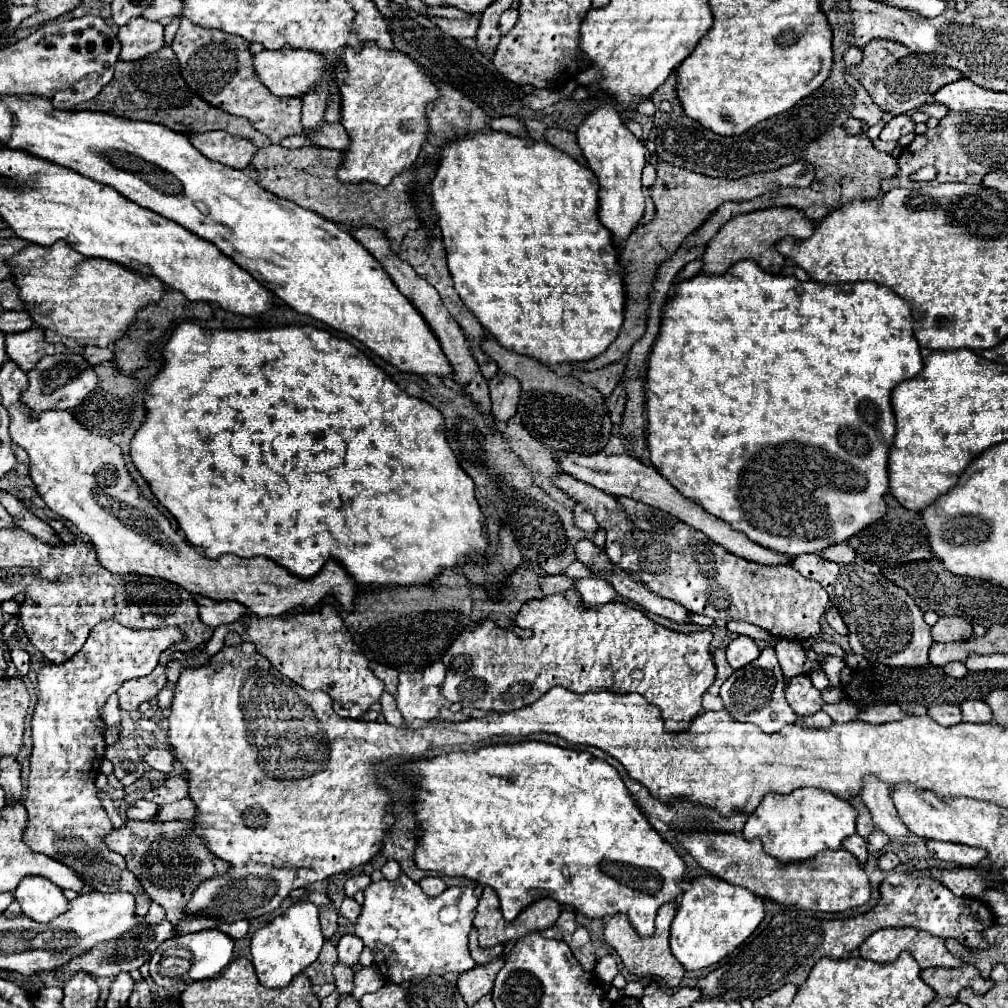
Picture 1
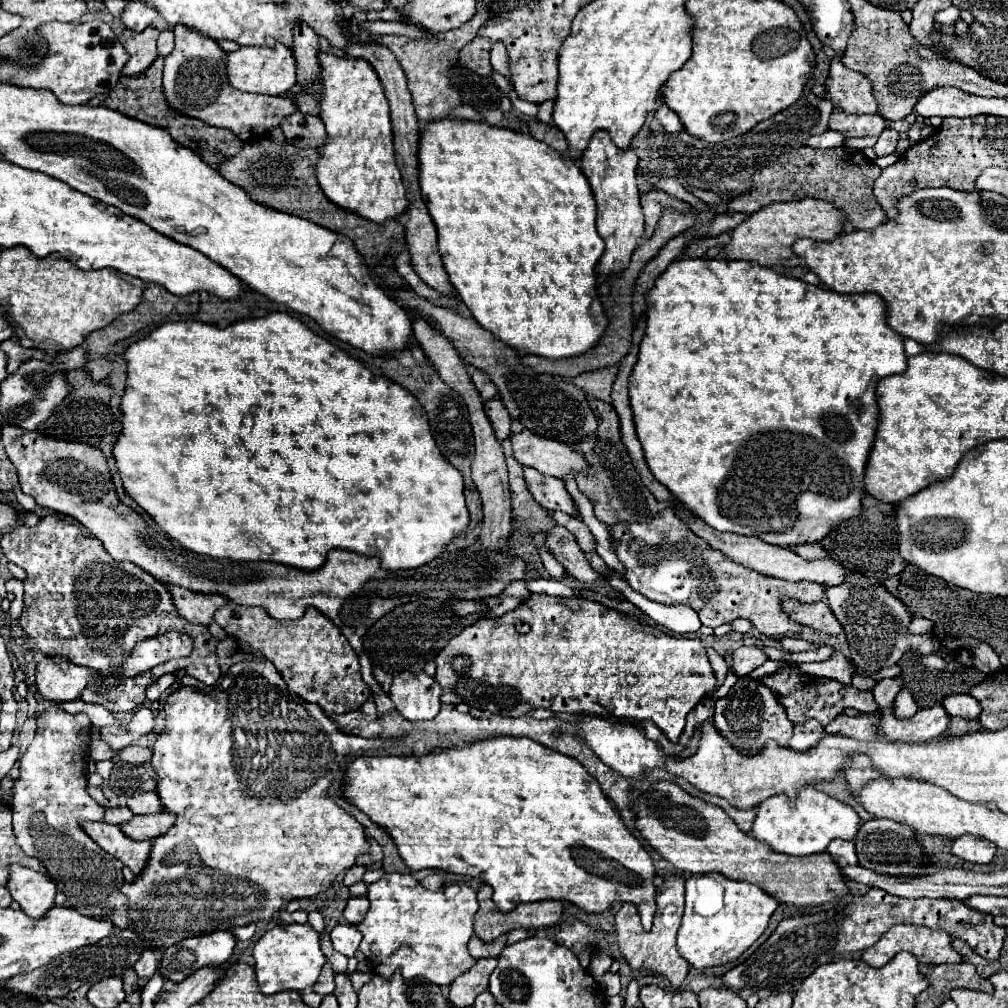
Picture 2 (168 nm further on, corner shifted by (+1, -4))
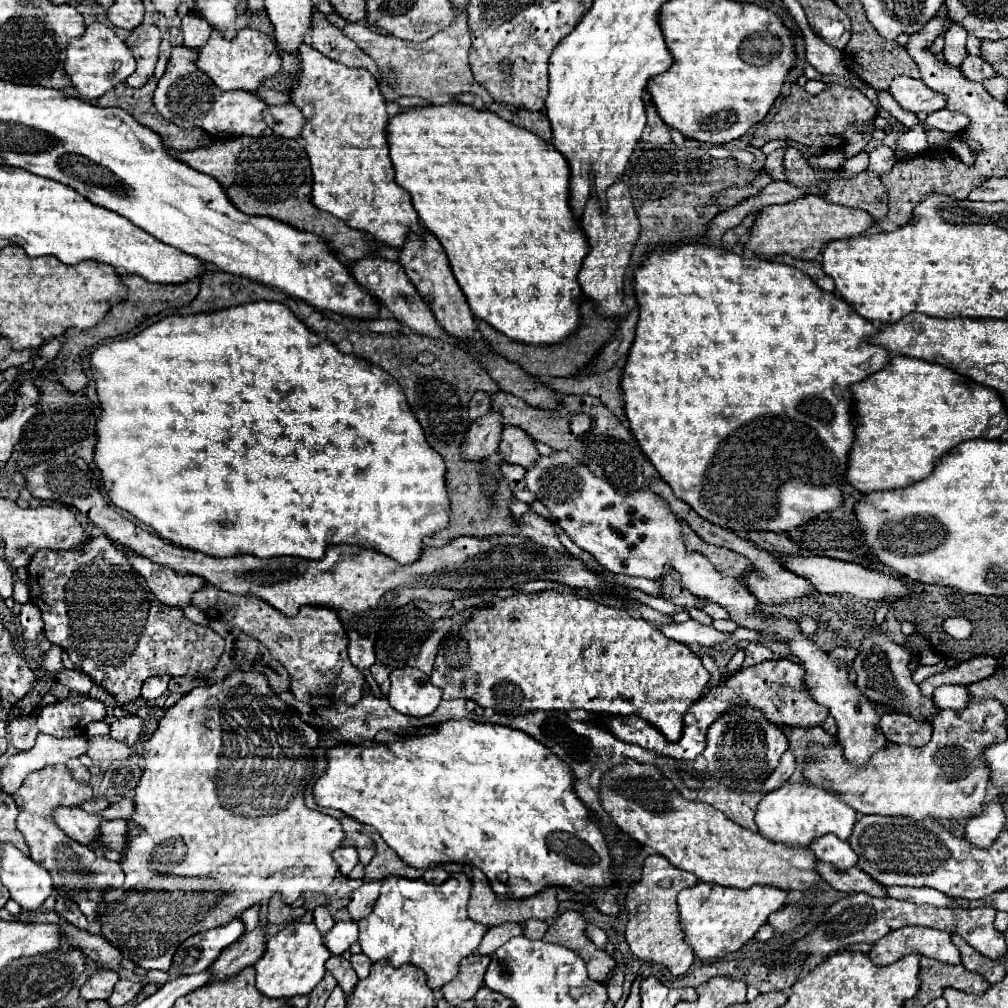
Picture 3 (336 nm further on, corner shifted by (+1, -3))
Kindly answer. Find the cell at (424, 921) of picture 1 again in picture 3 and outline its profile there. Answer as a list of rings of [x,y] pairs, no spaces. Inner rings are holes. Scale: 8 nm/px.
[[[394,875],[382,879],[380,897],[372,913],[366,919],[358,921],[358,943],[362,947],[362,953],[372,961],[386,959],[394,967],[406,963],[420,967],[426,973],[426,983],[434,991],[438,991],[458,975],[460,961],[476,951],[488,927],[468,919],[468,891],[456,891],[452,897],[444,897],[438,893],[426,901],[414,901],[400,893],[398,881],[400,877]]]

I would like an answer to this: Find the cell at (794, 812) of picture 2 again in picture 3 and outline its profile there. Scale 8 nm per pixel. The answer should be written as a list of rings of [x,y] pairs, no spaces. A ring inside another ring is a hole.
[[[784,783],[780,789],[770,791],[760,801],[760,807],[756,811],[756,825],[760,835],[764,835],[768,841],[792,847],[810,847],[814,839],[828,833],[834,833],[846,841],[852,835],[854,823],[856,811],[850,805],[840,801],[834,793],[802,783]]]

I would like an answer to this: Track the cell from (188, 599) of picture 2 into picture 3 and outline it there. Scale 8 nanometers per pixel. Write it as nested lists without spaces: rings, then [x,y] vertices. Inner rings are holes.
[[[128,553],[128,561],[140,575],[146,577],[148,589],[156,595],[156,599],[176,609],[192,605],[192,593],[200,591],[206,585],[206,581],[196,575],[178,575],[170,567],[160,567],[134,553]]]

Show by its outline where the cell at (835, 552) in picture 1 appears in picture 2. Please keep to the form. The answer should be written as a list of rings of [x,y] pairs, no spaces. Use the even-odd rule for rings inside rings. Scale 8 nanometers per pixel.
[[[798,544],[798,546],[792,546],[792,550],[802,556],[802,558],[820,558],[820,556],[828,556],[824,554],[822,548],[818,548],[818,544]]]

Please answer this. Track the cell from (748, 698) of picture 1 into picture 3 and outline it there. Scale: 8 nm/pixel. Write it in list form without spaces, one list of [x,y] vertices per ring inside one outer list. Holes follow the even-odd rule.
[[[730,707],[706,735],[704,757],[708,761],[708,777],[716,779],[720,785],[740,789],[740,791],[756,791],[764,785],[764,779],[778,767],[780,755],[788,749],[788,737],[784,731],[768,723],[762,711],[754,707]]]

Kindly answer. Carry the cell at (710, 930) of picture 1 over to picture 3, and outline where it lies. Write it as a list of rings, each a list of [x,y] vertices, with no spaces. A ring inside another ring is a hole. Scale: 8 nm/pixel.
[[[698,881],[694,887],[688,887],[678,895],[678,911],[686,943],[702,961],[720,959],[728,953],[736,953],[756,935],[770,913],[782,909],[784,901],[786,891],[778,887],[754,885],[750,889],[734,889]]]

